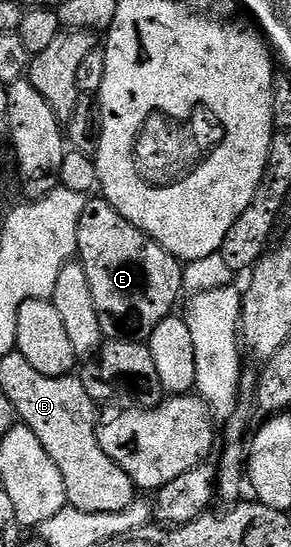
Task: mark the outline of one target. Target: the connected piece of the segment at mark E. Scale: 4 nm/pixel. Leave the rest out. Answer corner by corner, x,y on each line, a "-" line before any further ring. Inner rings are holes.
103,198
89,199
86,210
82,210
82,218
78,222
78,246
76,251
78,253
78,263
86,270
86,280
90,282
90,294
94,294
94,310
98,310
98,322
102,326
102,334
105,338
110,340
138,340
147,342
150,334
154,334
154,326
158,326
158,322
162,322
167,316
173,315
176,304
176,299
182,295
183,272
181,261
176,257
171,256
162,245
154,242
150,237
141,230
135,228
130,222
126,222
126,218
122,218
122,214
118,214
118,210
114,210
114,206
110,206
108,201

